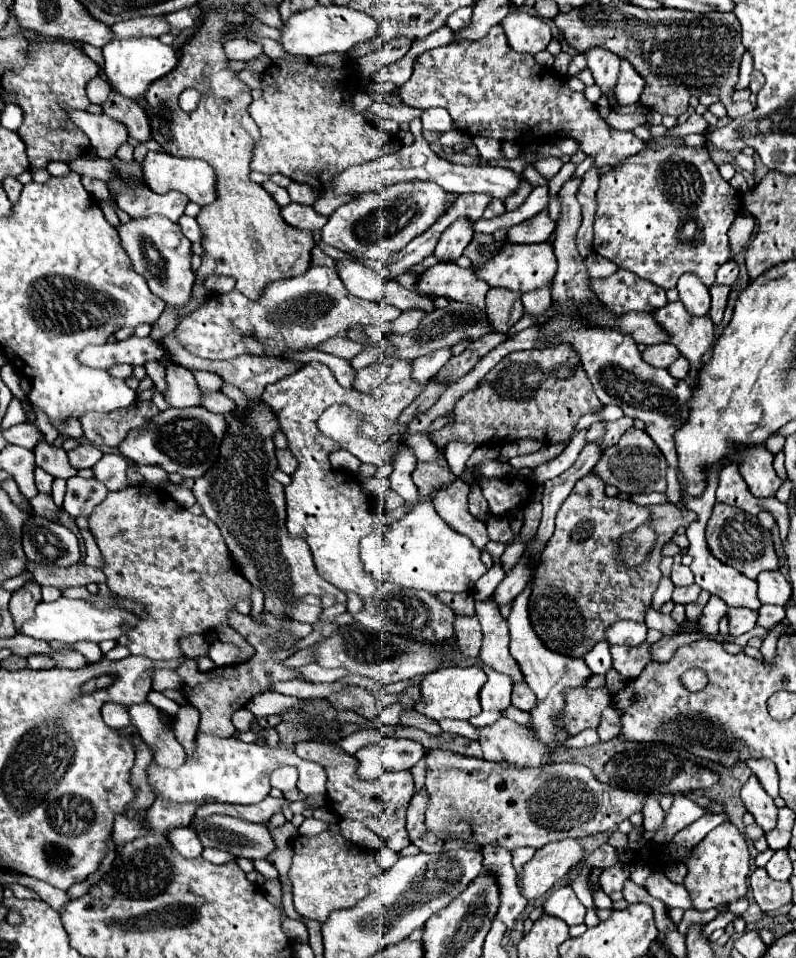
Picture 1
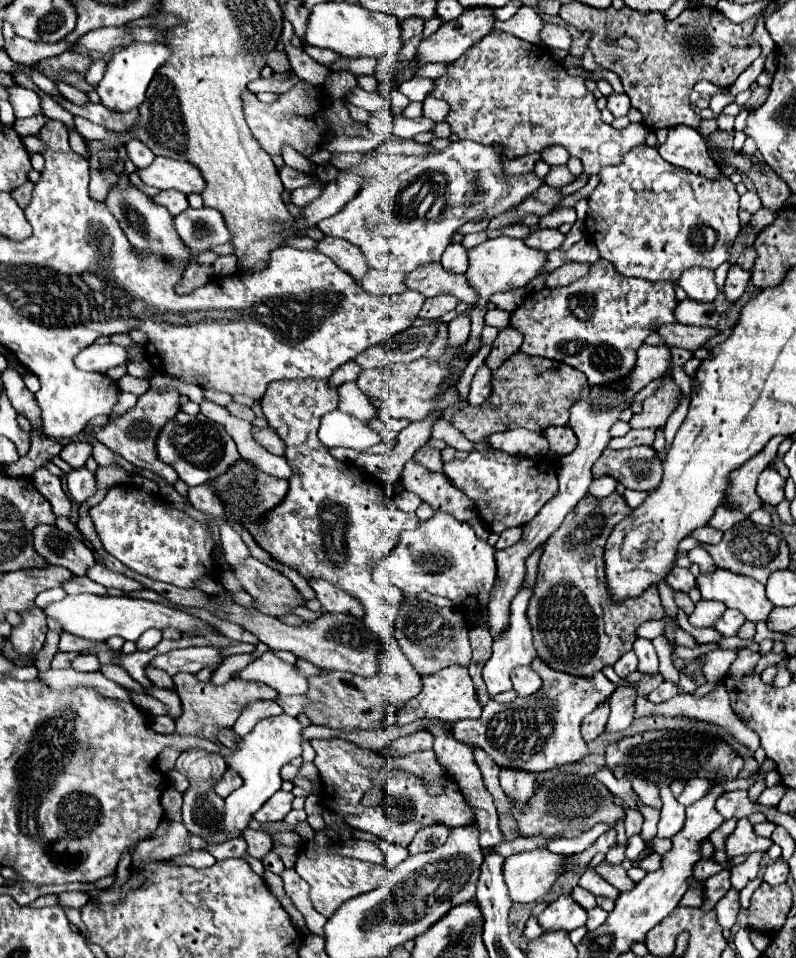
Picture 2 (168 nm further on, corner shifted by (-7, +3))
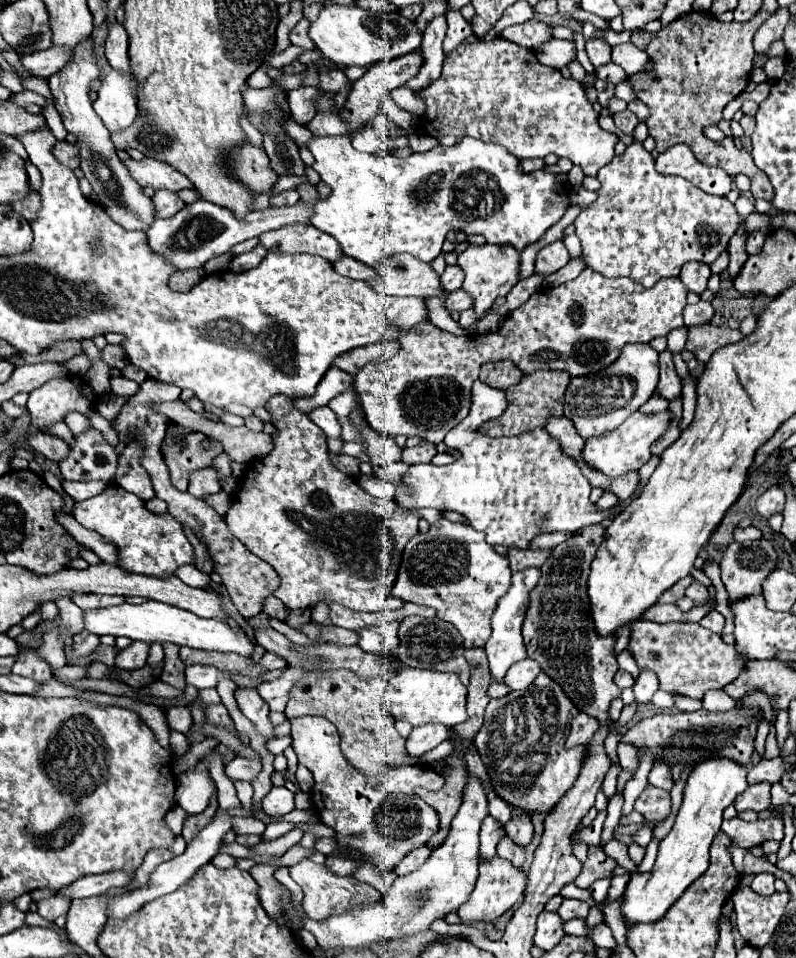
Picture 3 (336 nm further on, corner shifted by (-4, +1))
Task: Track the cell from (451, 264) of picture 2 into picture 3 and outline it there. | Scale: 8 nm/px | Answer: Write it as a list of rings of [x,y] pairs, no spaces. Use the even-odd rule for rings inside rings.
[[[454,264],[454,266],[446,266],[444,274],[440,276],[440,282],[442,282],[442,286],[444,286],[448,292],[454,292],[454,290],[458,290],[458,288],[462,286],[462,278],[464,278],[462,268]]]

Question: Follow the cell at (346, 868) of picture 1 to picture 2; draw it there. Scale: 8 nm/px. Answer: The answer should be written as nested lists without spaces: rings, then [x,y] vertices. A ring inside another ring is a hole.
[[[301,850],[299,858],[297,858],[295,872],[307,884],[311,884],[311,902],[313,902],[315,910],[327,918],[345,900],[377,888],[377,884],[387,876],[387,870],[383,864],[371,864],[371,862],[363,862],[363,860],[353,860],[353,858],[329,854],[329,852],[305,852],[305,850]]]

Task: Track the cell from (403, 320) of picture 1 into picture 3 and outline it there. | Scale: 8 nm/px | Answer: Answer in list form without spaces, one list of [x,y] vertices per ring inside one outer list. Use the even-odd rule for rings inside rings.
[[[456,290],[456,292],[448,294],[444,304],[446,304],[448,312],[462,312],[462,310],[470,308],[470,296],[464,294],[464,290]]]

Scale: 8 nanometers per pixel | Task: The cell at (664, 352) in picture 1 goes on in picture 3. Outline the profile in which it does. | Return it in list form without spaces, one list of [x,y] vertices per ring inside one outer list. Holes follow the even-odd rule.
[[[628,344],[622,350],[618,362],[614,362],[614,366],[600,370],[596,374],[570,380],[570,386],[566,390],[564,416],[574,422],[576,432],[584,440],[612,432],[620,426],[620,422],[624,422],[652,396],[658,384],[658,370],[658,352],[650,348],[650,344]],[[616,380],[620,382],[622,390],[616,388]]]

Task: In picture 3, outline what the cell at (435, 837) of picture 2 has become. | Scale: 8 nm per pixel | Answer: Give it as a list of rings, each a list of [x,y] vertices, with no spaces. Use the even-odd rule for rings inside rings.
[[[428,844],[414,848],[412,852],[408,852],[408,854],[400,860],[400,864],[396,866],[396,874],[402,876],[402,874],[410,874],[410,872],[414,872],[422,862],[426,862],[426,858],[430,856],[430,852],[432,852],[432,848],[430,848]]]

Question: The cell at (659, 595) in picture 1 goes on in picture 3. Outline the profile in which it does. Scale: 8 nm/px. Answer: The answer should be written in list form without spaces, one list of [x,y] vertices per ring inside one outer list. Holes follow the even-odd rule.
[[[624,648],[624,650],[618,654],[618,666],[620,666],[622,670],[630,672],[634,678],[638,676],[638,666],[636,666],[636,660],[634,660],[630,648]]]

